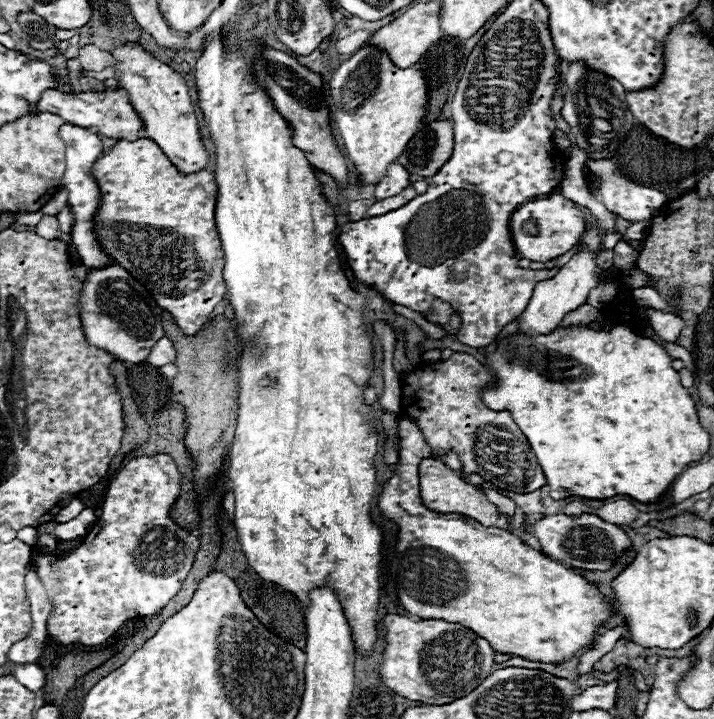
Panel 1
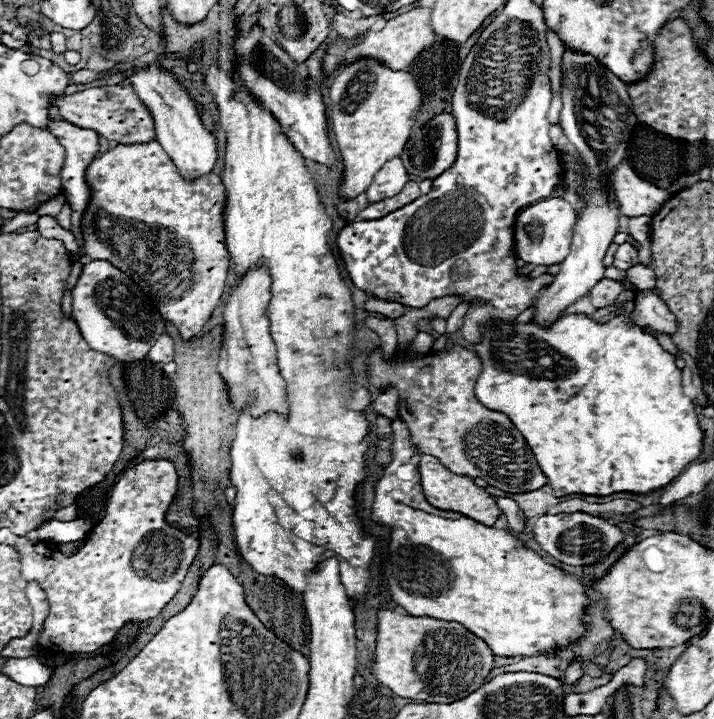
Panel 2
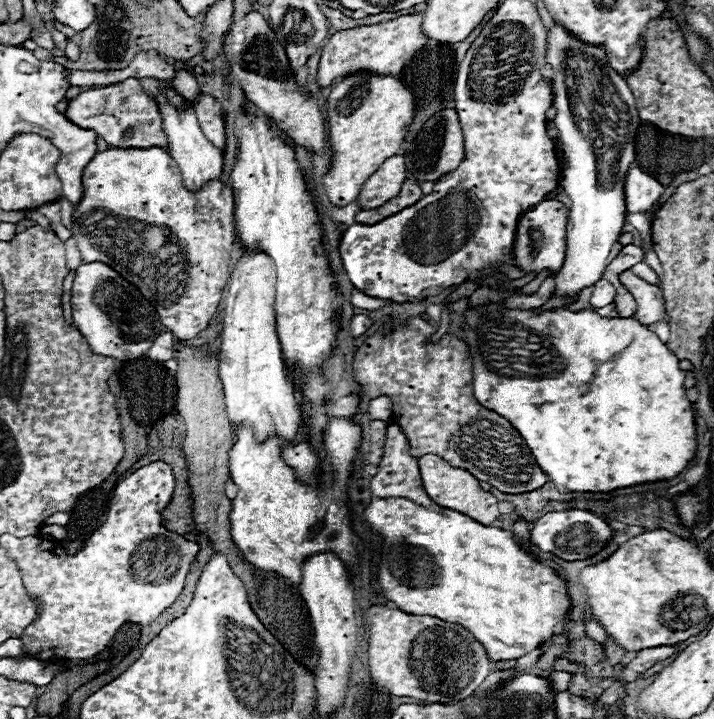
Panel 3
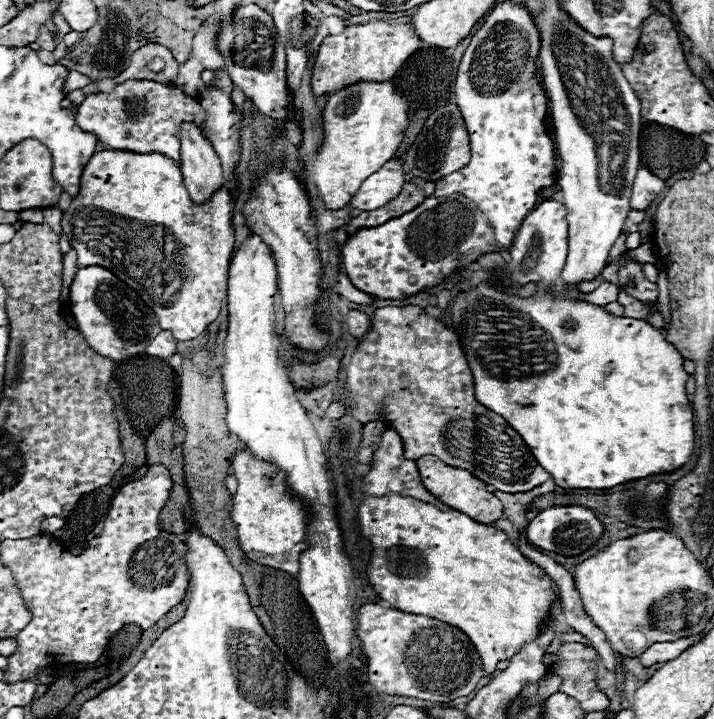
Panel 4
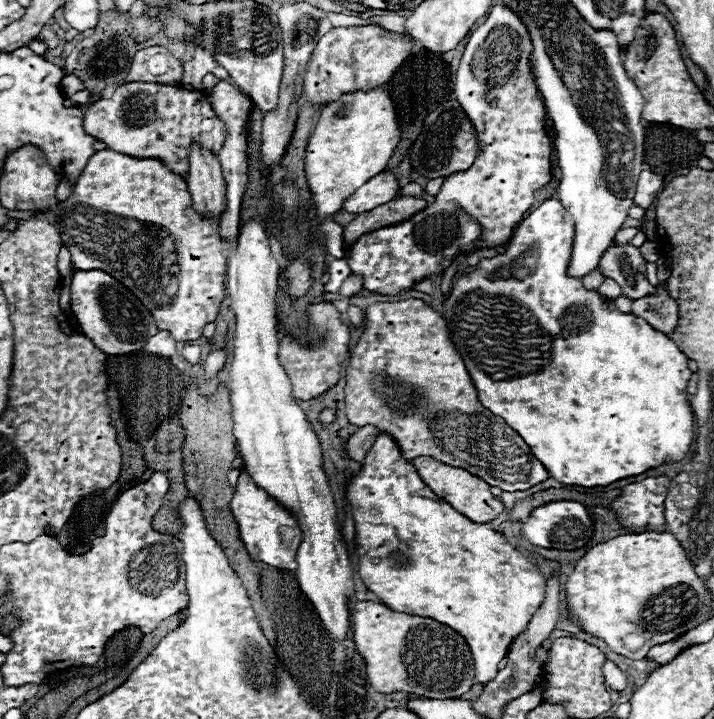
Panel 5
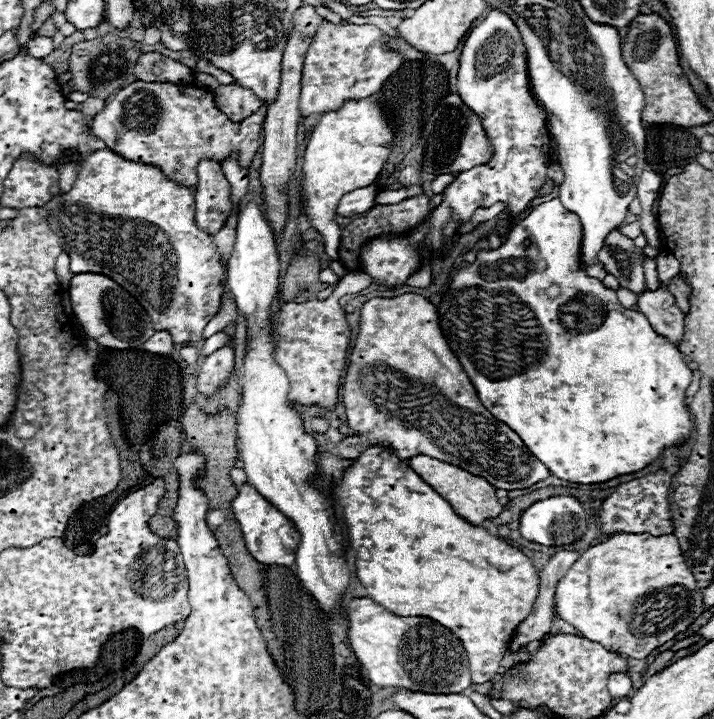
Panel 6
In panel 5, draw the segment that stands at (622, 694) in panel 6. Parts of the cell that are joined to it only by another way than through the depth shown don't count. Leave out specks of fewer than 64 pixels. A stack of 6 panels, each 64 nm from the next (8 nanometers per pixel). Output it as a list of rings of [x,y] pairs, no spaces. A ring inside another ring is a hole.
[[[608,660],[608,662],[604,664],[604,676],[606,676],[606,684],[608,684],[612,690],[616,690],[616,692],[622,692],[622,690],[628,686],[626,674],[624,674],[612,660]]]

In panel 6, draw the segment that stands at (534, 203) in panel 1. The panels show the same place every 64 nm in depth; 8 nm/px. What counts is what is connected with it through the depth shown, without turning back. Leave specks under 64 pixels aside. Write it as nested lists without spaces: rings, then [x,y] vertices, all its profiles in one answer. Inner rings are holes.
[[[554,198],[550,202],[538,204],[532,208],[532,212],[518,222],[508,234],[500,248],[496,250],[478,250],[476,260],[464,268],[460,268],[444,292],[438,308],[440,316],[440,328],[444,338],[448,340],[452,352],[456,354],[458,362],[462,364],[466,376],[470,378],[472,386],[478,392],[480,402],[492,412],[492,416],[504,424],[508,424],[528,446],[528,450],[558,478],[578,484],[598,484],[606,482],[610,478],[638,472],[646,464],[654,462],[664,448],[672,444],[680,444],[688,438],[692,430],[692,420],[686,408],[686,388],[692,380],[692,370],[682,358],[682,352],[672,346],[666,338],[656,334],[656,330],[650,326],[648,318],[634,310],[620,306],[616,292],[612,288],[606,288],[598,278],[592,278],[586,274],[586,268],[580,264],[580,246],[582,246],[582,224],[574,212],[564,208],[560,198]]]

